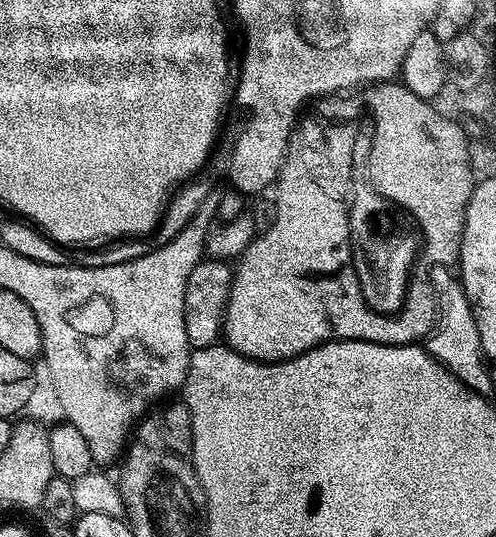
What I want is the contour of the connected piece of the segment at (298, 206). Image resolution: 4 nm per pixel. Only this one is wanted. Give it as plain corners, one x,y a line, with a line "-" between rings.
293,162
281,165
275,183
276,190
277,215
270,227
255,237
232,267
233,283
229,288
223,319
223,338
229,349
244,358
253,359
254,362
272,364
297,358
316,346
322,346
324,342
334,340
412,346
428,339
439,317
439,298
428,277
414,277
410,281
405,288
405,301
396,314
378,314
365,302
357,270
349,267
345,215
342,214
341,207
321,194
317,186
313,186
305,178
302,170
293,166

